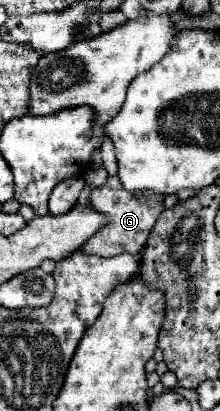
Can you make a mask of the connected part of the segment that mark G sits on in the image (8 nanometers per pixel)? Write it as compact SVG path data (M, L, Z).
M113 175L105 181L103 187L97 187L89 195L89 205L105 215L105 227L99 229L83 247L83 253L95 253L99 257L115 257L119 253L135 253L145 247L147 237L159 217L163 207L163 195L155 191L143 191L143 193L131 193L125 191L119 177Z

